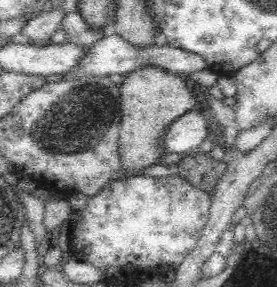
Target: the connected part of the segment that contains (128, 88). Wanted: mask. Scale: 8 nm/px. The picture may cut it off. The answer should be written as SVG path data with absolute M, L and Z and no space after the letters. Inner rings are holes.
M145 65L123 74L123 77L123 81L117 84L121 96L119 153L122 165L117 176L126 176L127 173L141 171L147 165L155 165L165 153L159 137L171 121L197 107L196 97L187 88L183 75L169 73L156 65Z

